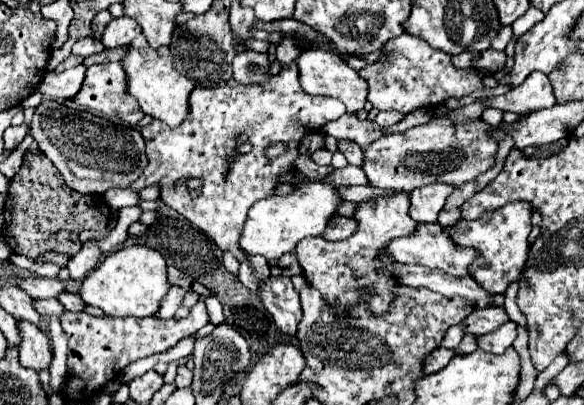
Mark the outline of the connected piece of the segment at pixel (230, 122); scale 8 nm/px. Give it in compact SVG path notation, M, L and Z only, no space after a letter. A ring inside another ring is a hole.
M295 61L283 65L271 83L243 87L231 79L223 87L197 87L191 93L191 113L177 129L167 127L163 121L153 121L141 129L149 165L129 187L141 191L143 187L159 185L163 203L187 217L195 227L205 231L221 251L231 253L241 263L247 255L239 251L239 235L251 203L275 195L275 187L283 183L281 177L295 171L293 163L301 155L299 145L305 135L321 131L329 121L345 113L346 107L341 101L313 97L299 87ZM273 141L285 141L289 155L267 159L263 149ZM243 143L253 145L249 155L237 153L237 147ZM191 179L203 179L197 197L191 197L191 189L187 187ZM179 181L183 183L177 185Z

